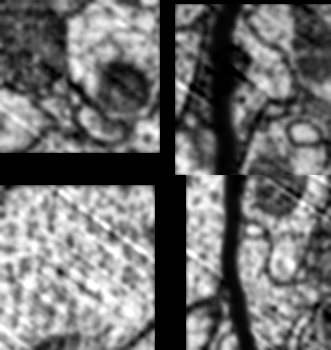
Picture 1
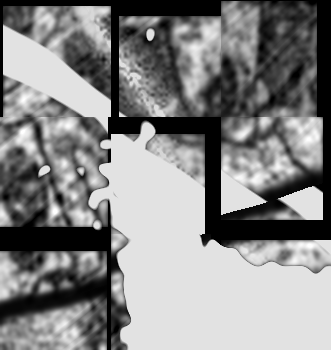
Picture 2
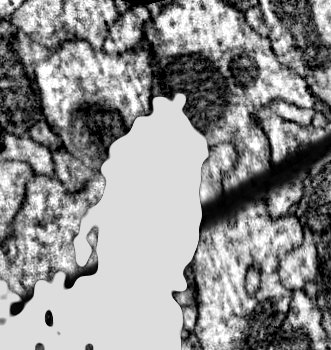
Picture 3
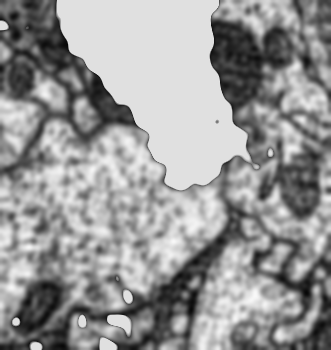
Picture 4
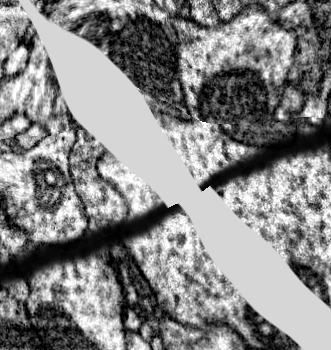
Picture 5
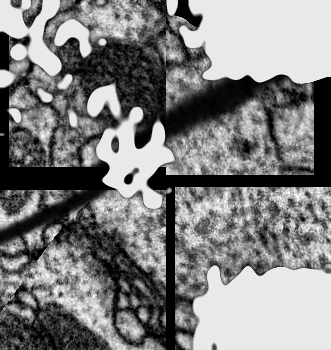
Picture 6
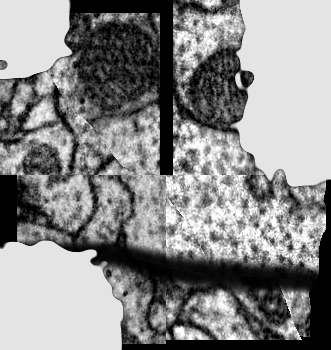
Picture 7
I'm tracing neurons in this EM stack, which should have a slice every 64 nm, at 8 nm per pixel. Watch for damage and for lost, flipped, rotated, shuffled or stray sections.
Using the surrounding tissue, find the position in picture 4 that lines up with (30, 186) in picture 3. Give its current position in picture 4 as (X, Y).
(47, 128)

